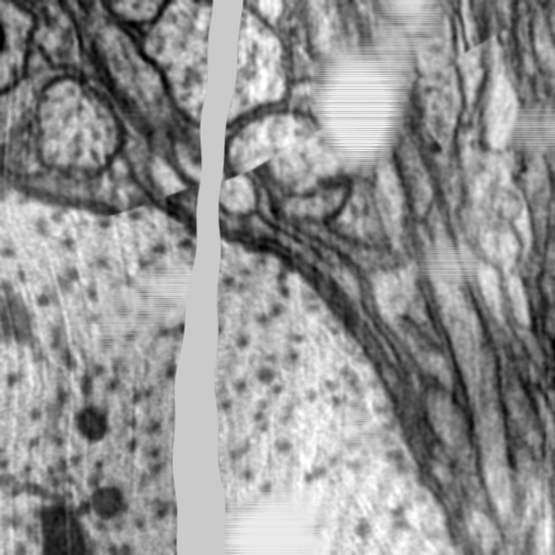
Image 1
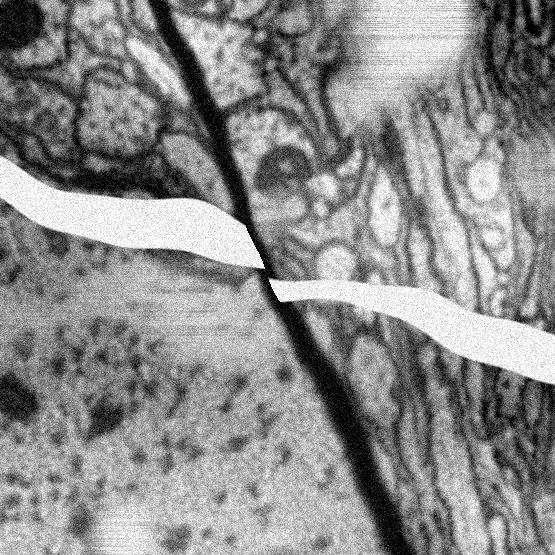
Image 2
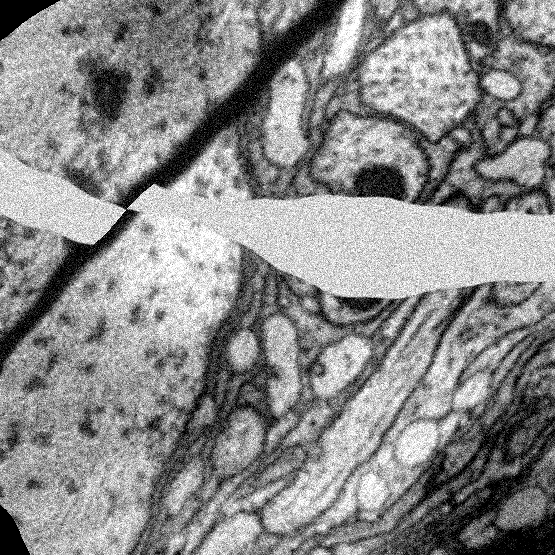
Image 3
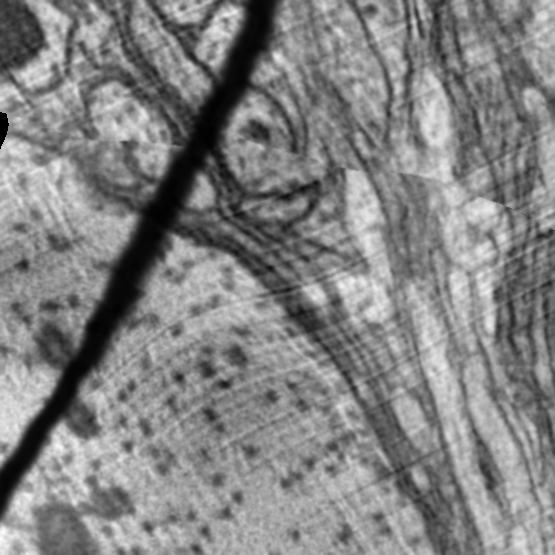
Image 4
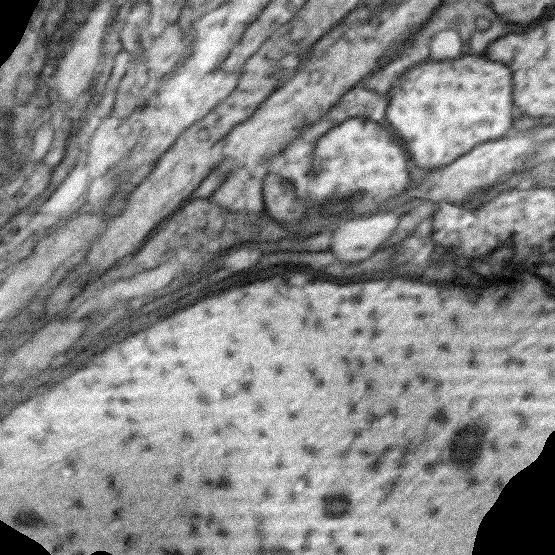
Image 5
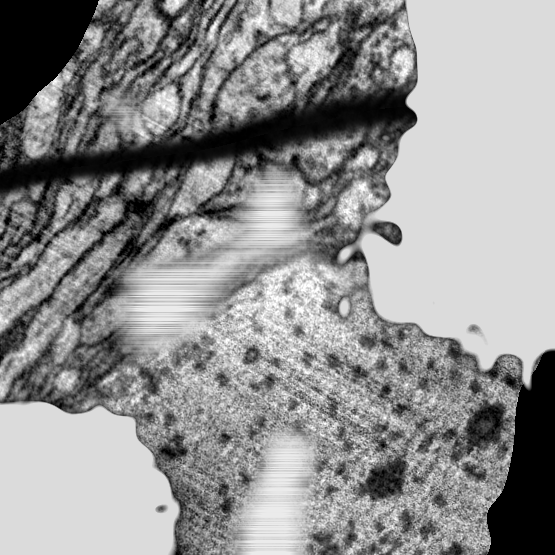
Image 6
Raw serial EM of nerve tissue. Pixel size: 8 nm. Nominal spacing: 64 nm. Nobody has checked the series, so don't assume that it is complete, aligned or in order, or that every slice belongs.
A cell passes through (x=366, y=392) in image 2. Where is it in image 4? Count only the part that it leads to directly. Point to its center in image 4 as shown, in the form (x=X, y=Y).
(x=413, y=422)

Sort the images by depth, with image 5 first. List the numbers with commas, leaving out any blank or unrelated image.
5, 1, 4, 6, 3, 2

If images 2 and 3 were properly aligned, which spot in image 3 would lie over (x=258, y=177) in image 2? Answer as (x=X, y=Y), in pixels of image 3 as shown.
(x=361, y=172)

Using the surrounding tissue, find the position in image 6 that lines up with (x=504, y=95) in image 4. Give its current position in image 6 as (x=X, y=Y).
(x=115, y=46)

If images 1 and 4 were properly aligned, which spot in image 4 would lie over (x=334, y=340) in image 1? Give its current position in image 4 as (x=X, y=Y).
(x=292, y=342)

